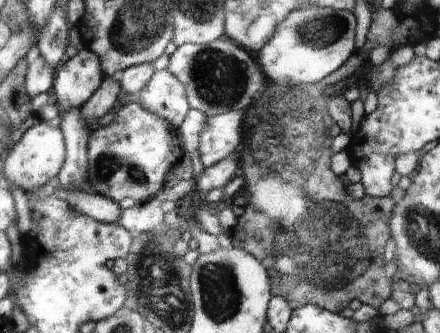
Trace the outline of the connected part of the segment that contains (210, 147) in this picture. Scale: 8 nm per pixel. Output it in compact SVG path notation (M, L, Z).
M232 111L206 117L204 128L200 130L198 152L204 168L218 165L224 157L238 151L240 127L246 112Z

